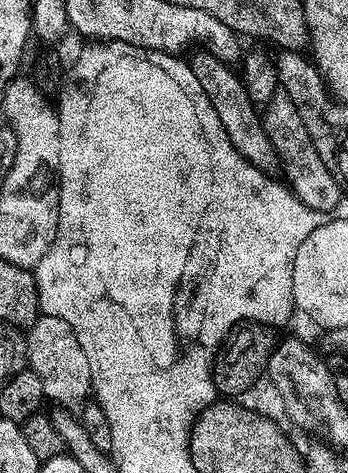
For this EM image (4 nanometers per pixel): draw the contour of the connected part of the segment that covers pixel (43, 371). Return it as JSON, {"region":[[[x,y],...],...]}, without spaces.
{"region":[[[41,317],[27,330],[28,365],[39,377],[44,379],[44,396],[53,406],[66,409],[76,415],[90,400],[92,393],[92,372],[90,359],[86,359],[86,351],[82,351],[82,343],[78,343],[78,335],[57,317]]]}

